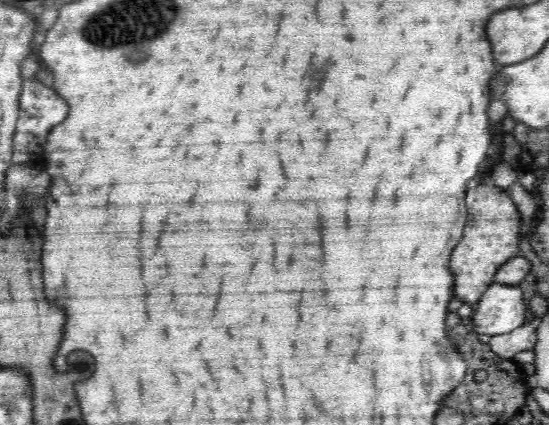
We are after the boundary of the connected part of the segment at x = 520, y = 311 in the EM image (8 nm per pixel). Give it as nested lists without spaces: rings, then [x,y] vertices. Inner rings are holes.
[[[493,282],[481,294],[477,304],[479,309],[471,320],[477,334],[507,334],[531,318],[519,285]]]

